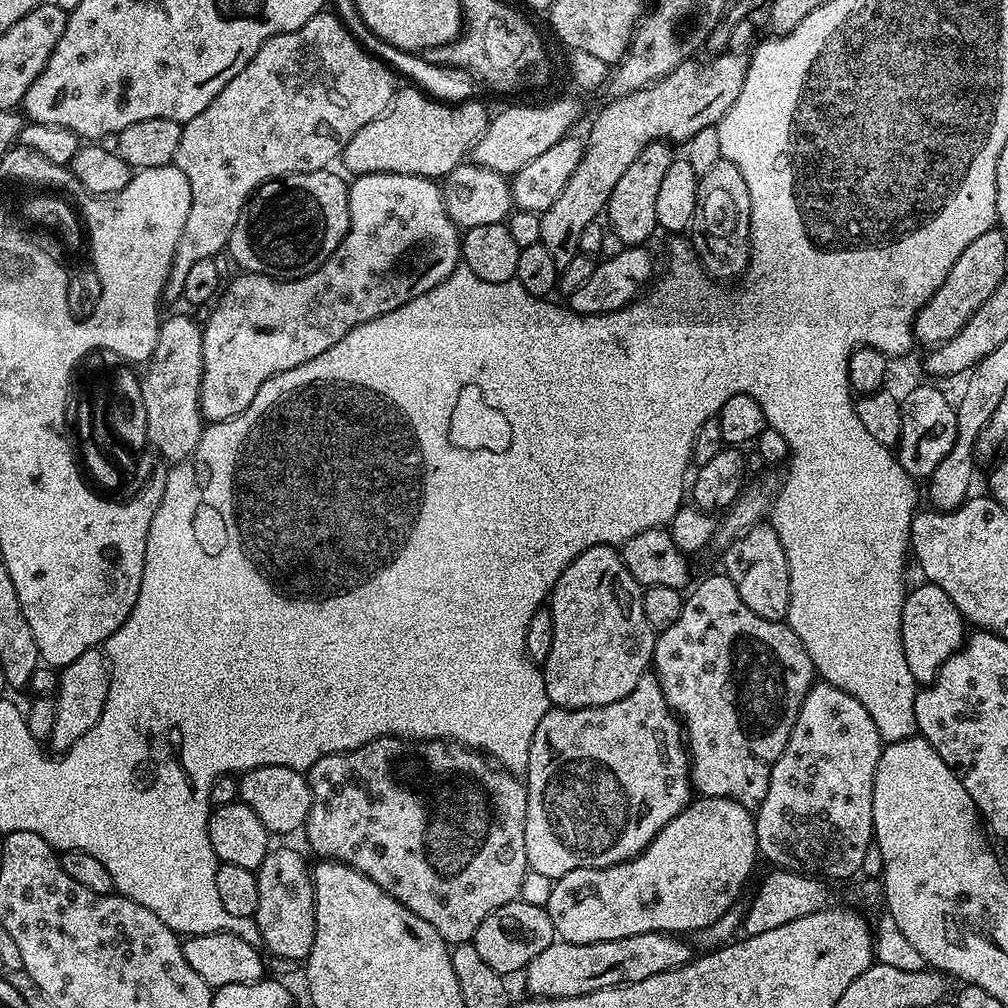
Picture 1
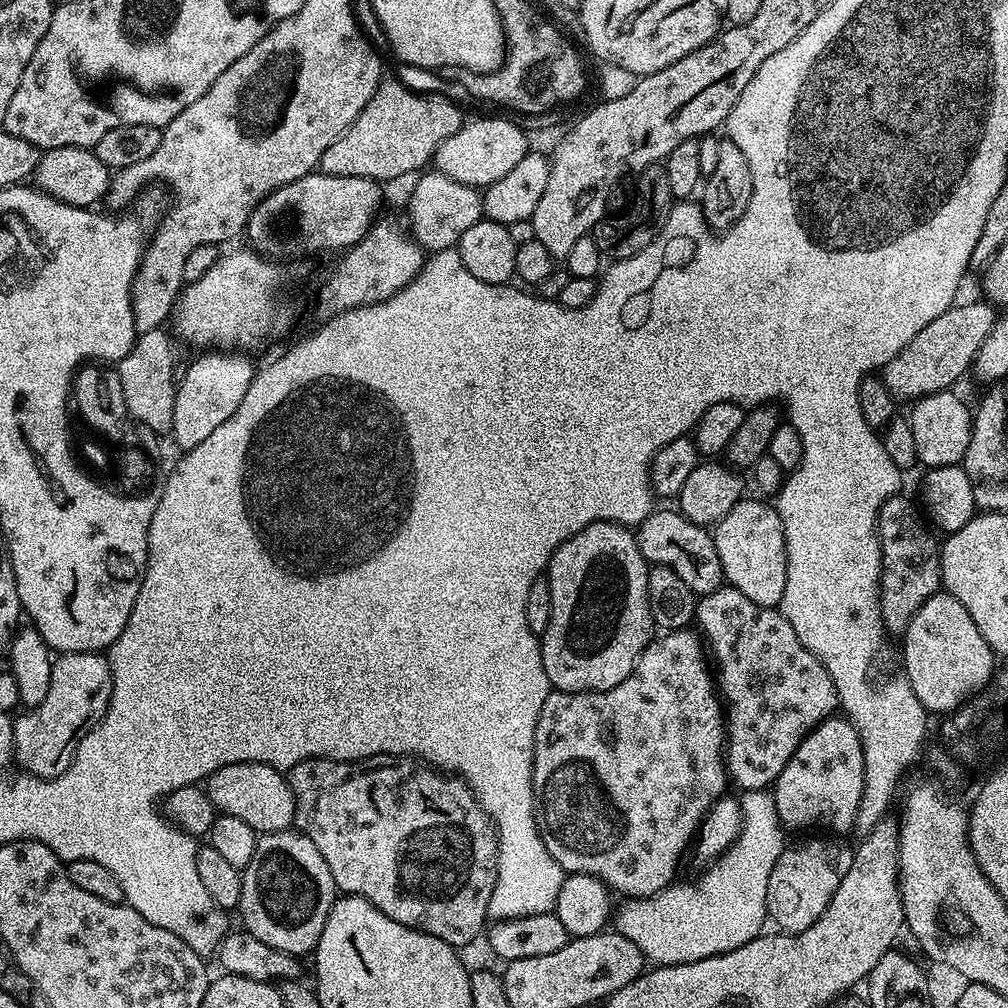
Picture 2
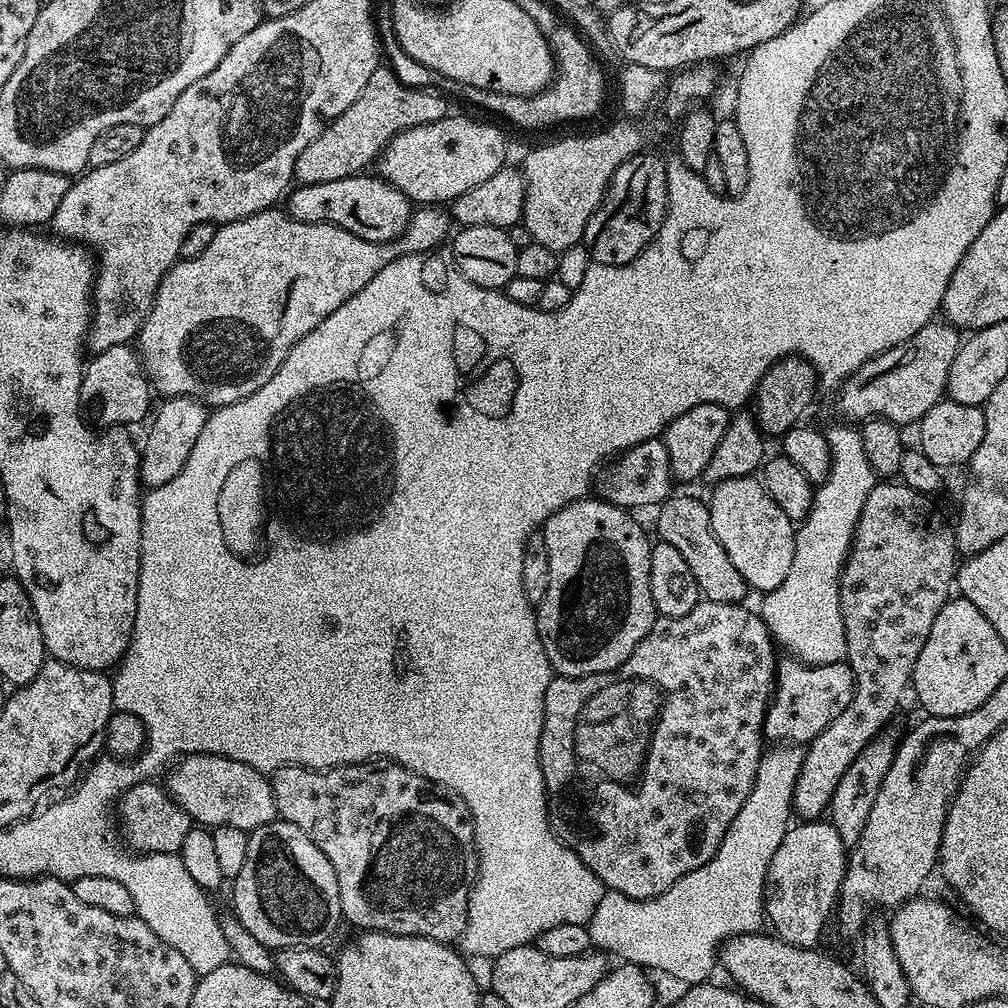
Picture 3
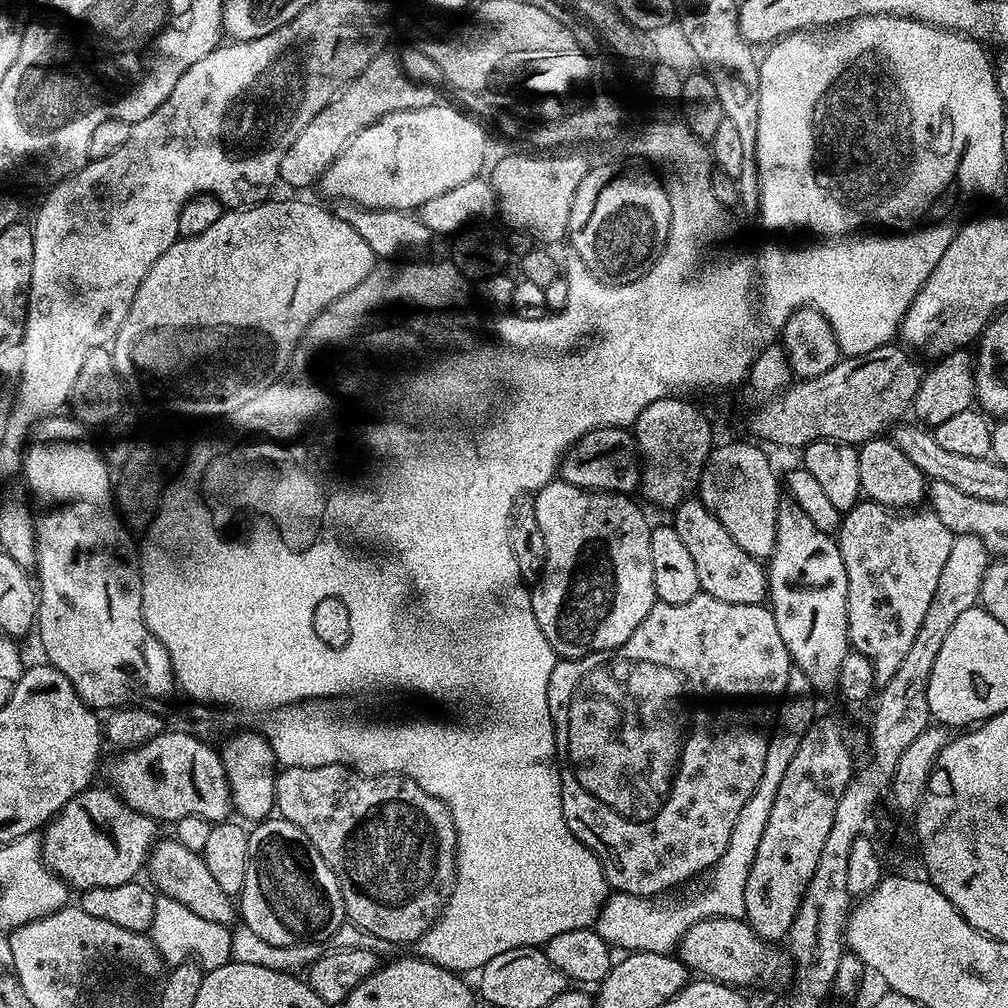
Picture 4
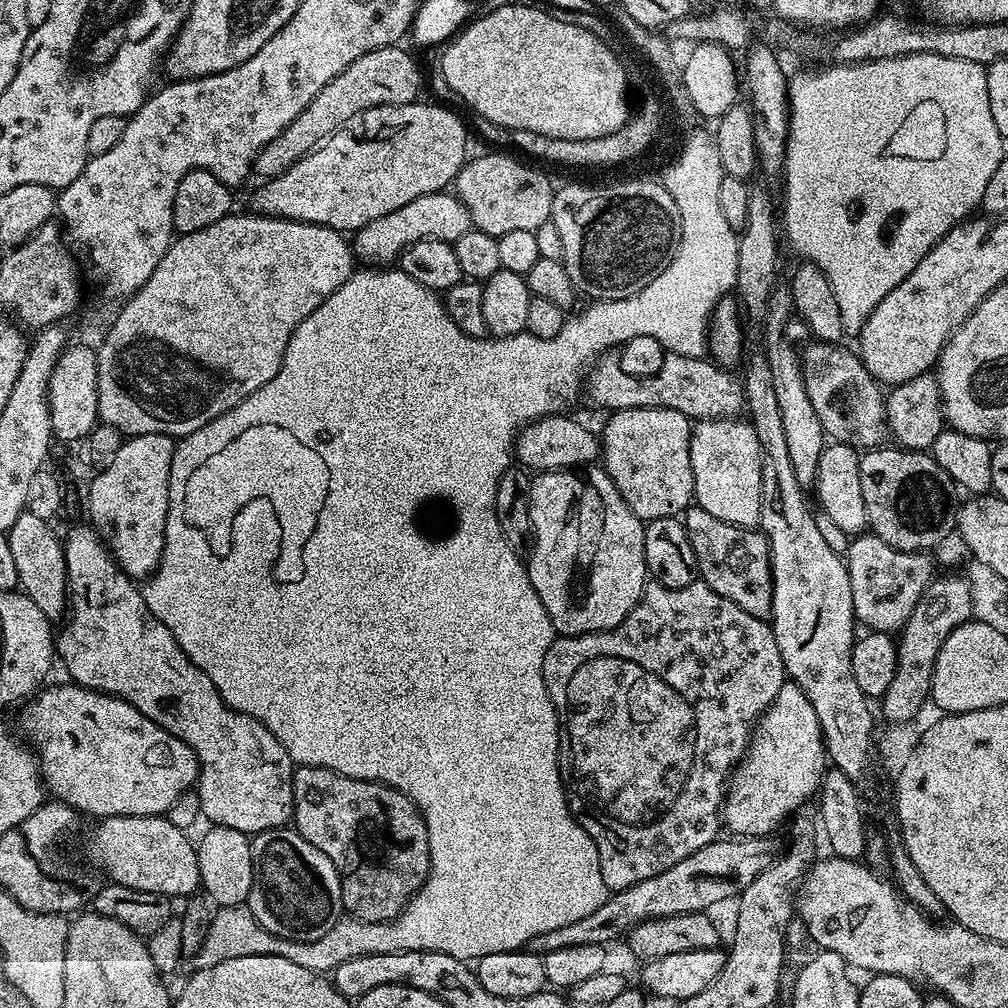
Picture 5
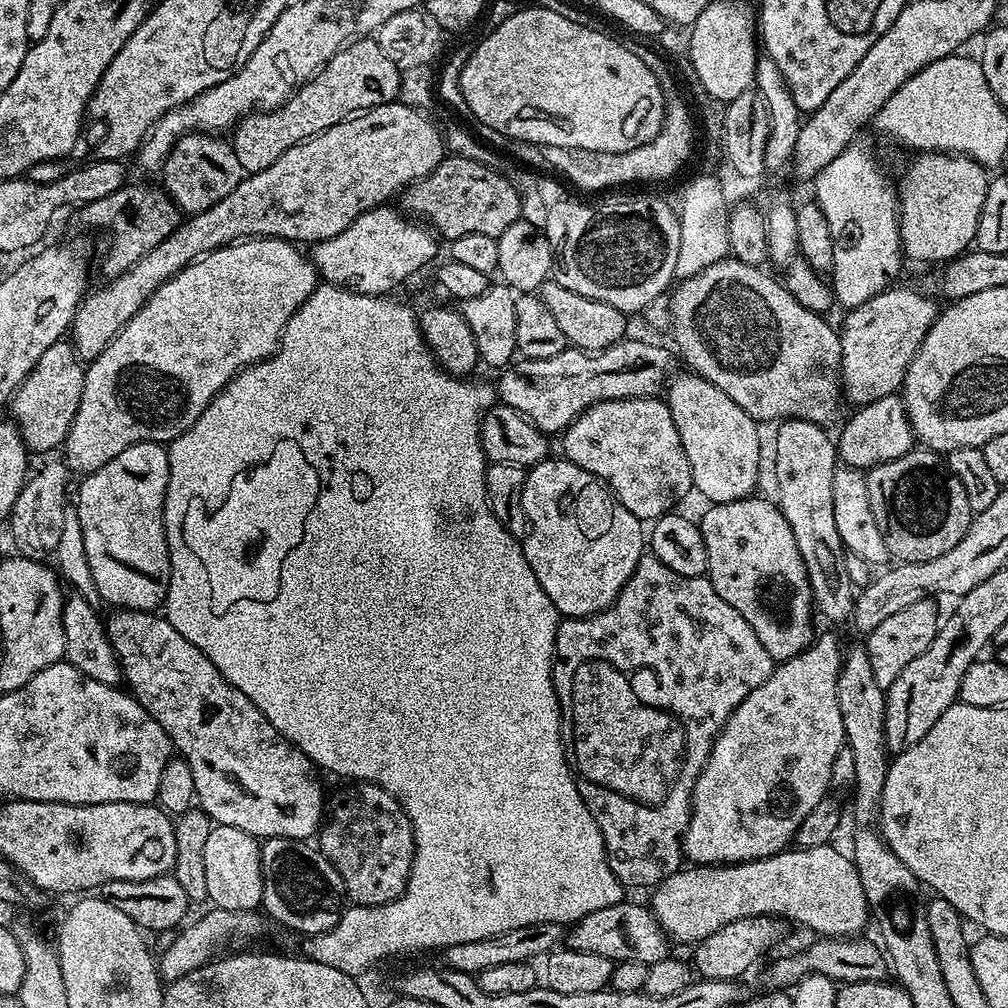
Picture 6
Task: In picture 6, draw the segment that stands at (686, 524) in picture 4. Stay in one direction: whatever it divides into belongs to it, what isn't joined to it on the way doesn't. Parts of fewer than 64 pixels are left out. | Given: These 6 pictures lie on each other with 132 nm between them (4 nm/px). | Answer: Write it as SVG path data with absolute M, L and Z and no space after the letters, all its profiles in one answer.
M753 494L743 500L735 500L729 504L712 504L704 512L704 517L699 517L698 523L700 533L706 542L706 558L708 559L707 577L708 581L714 586L714 590L726 602L730 602L730 606L734 606L734 610L738 610L738 614L742 614L742 618L746 618L746 622L750 622L750 630L754 630L754 634L758 634L758 642L762 642L762 646L766 646L766 650L771 654L773 661L783 662L796 656L813 643L814 631L812 632L812 612L814 616L814 601L812 598L812 586L808 582L808 571L804 565L802 554L798 550L798 542L794 542L794 530L790 530L790 522L786 522L786 518L780 513L779 507L771 499L759 500L759 495Z

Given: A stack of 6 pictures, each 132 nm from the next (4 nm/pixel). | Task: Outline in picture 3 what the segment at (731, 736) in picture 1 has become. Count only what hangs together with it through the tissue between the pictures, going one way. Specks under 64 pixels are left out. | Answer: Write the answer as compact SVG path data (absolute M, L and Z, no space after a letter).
M784 658L776 666L776 690L768 703L768 713L764 719L765 741L783 742L788 746L806 746L854 698L856 679L847 663L827 664L826 666L805 666L799 660Z

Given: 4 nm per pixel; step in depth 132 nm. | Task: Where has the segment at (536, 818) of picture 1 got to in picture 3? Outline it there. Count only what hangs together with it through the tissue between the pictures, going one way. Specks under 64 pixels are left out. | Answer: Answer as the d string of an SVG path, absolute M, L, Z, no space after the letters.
M701 599L699 604L690 610L690 614L682 614L682 618L670 618L660 616L654 626L650 626L650 634L638 642L634 654L626 658L628 676L652 676L652 680L660 680L660 684L668 684L668 700L672 700L672 708L666 708L666 714L657 716L656 725L652 730L652 756L648 756L648 784L632 796L632 792L624 792L624 788L616 788L616 784L600 784L600 788L592 788L588 796L580 792L580 788L572 788L572 720L576 720L576 708L580 704L588 704L596 688L600 688L607 677L605 675L590 674L589 676L558 676L553 675L550 686L546 686L544 695L544 725L542 726L542 738L540 739L540 765L542 766L542 778L548 791L548 821L552 823L552 830L564 841L567 848L572 848L594 870L594 874L604 883L605 889L621 892L630 899L646 900L652 899L656 895L662 894L678 878L690 874L690 870L698 870L718 850L730 822L734 822L734 814L742 810L742 802L750 798L750 790L754 786L754 778L758 774L758 762L766 751L766 741L764 734L764 719L768 713L768 703L772 700L772 693L776 690L776 666L778 663L777 645L774 643L772 635L768 633L768 627L764 625L764 619L755 611L744 608L743 603L723 604L713 600Z

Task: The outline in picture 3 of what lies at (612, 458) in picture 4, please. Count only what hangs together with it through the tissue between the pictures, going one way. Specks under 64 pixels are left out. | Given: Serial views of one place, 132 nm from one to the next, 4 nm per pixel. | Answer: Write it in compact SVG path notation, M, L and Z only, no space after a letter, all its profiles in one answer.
M663 439L647 440L638 446L628 448L615 457L607 466L601 467L594 488L599 499L607 500L609 504L617 504L625 510L636 508L652 508L664 503L673 495L674 477L670 466L670 454L666 450Z

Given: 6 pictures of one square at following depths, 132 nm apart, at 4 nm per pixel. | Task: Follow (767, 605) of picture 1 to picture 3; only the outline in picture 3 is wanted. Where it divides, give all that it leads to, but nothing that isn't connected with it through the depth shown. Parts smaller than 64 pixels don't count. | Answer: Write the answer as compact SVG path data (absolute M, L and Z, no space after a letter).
M755 475L723 480L711 490L712 500L707 501L707 506L712 529L749 589L756 591L757 588L760 594L767 594L782 586L796 553L794 521L782 512Z

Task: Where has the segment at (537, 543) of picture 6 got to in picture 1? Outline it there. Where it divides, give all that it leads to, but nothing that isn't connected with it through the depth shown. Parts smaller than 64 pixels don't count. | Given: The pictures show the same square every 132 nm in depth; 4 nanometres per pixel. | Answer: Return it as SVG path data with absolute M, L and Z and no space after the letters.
M599 544L574 558L550 597L554 646L542 665L549 705L597 708L626 698L649 671L657 633L646 622L644 588L611 544Z

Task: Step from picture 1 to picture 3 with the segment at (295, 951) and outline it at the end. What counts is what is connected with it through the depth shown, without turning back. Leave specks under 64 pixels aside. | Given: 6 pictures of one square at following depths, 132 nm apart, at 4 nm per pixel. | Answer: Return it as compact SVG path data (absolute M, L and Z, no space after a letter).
M274 819L248 833L246 863L233 884L236 919L269 950L320 948L342 924L334 866L298 826L285 820Z

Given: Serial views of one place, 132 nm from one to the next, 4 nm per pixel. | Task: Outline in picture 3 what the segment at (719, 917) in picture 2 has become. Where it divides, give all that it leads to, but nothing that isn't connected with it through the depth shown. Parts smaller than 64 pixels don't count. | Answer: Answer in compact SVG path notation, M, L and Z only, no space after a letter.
M772 746L765 751L758 762L758 774L754 778L754 786L750 790L750 798L742 802L742 810L734 814L734 822L726 830L714 858L698 870L690 870L674 886L666 889L668 893L668 956L664 956L664 964L660 964L657 973L673 976L681 980L681 985L691 986L705 983L712 971L718 968L718 953L724 941L761 931L764 924L764 881L767 878L767 868L774 852L781 845L783 836L788 832L790 821L793 819L792 794L794 782L802 770L802 759L792 746Z

